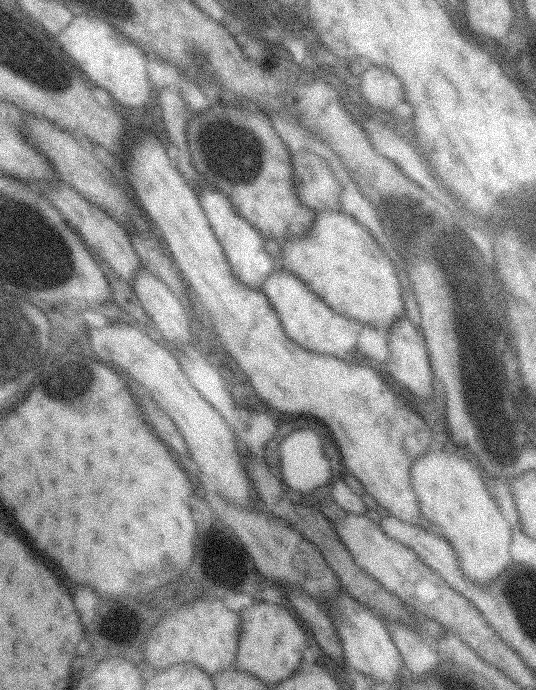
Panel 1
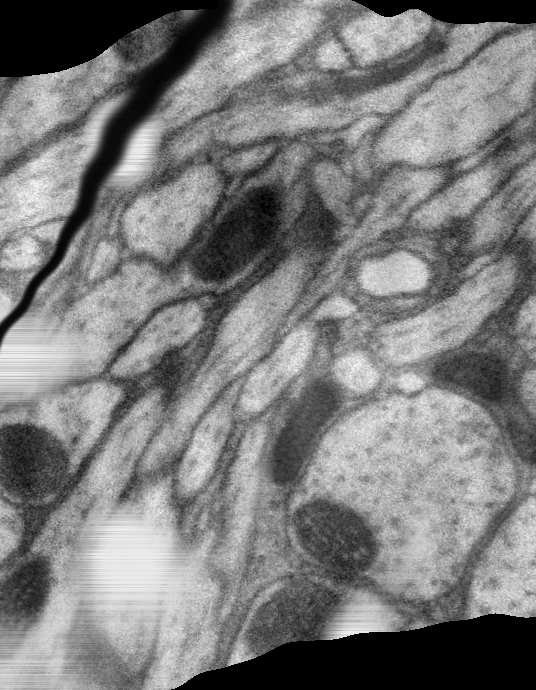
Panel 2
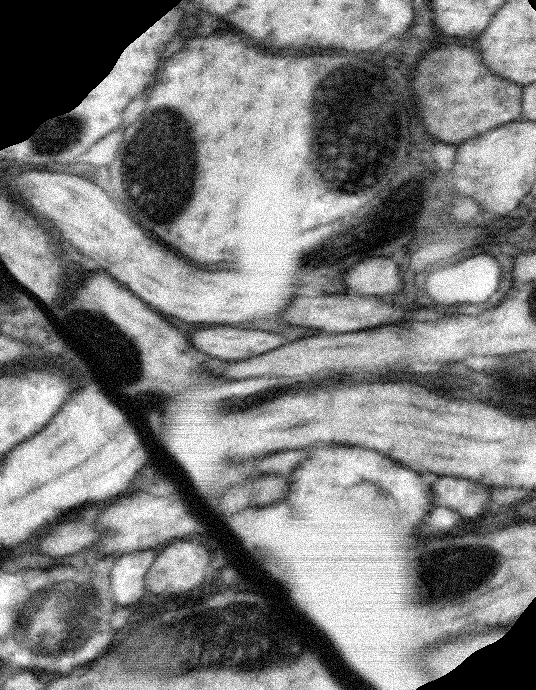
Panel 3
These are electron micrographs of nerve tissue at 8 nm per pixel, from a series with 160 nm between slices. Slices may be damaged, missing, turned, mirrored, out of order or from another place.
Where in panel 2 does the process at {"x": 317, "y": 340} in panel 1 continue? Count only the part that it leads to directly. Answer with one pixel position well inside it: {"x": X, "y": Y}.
{"x": 168, "y": 330}

